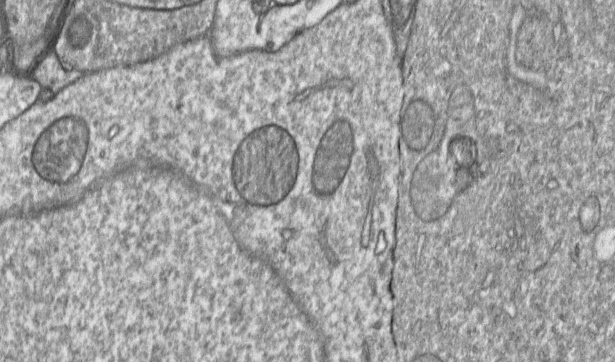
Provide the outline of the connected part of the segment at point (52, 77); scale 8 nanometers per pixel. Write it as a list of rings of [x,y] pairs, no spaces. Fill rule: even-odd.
[[[53,49],[39,64],[34,72],[33,79],[40,83],[42,87],[49,88],[56,94],[84,74],[80,70],[64,69]]]

